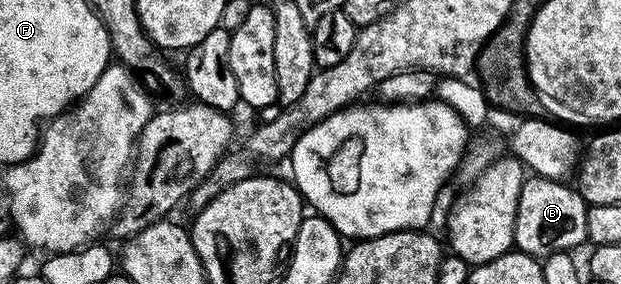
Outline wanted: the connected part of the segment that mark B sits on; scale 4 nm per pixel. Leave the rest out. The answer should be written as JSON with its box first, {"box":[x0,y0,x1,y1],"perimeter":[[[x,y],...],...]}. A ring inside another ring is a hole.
{"box":[515,176,587,259],"perimeter":[[[530,176],[521,188],[519,211],[515,215],[516,248],[531,257],[547,259],[552,253],[573,251],[576,245],[586,244],[587,203],[576,188],[546,177]]]}

